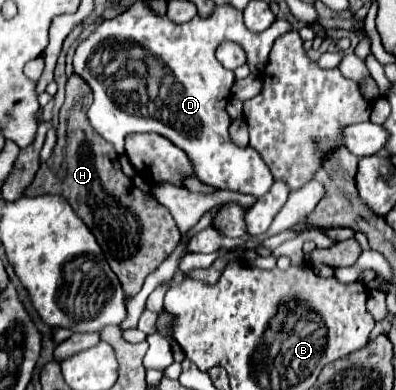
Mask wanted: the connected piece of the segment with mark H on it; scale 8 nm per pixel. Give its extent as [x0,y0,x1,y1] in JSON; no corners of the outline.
[26,74,180,296]

